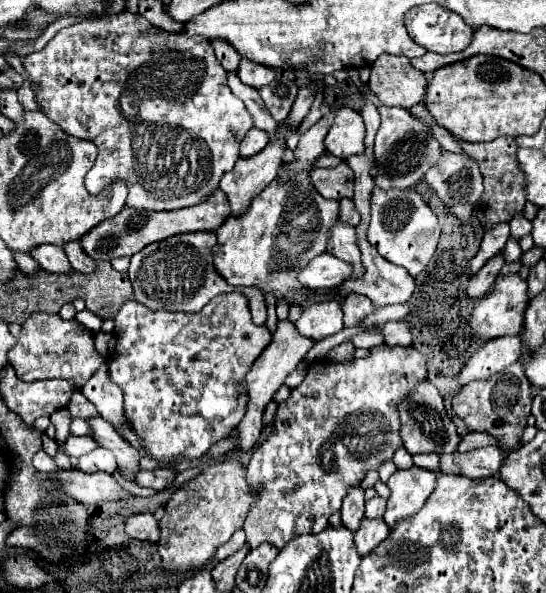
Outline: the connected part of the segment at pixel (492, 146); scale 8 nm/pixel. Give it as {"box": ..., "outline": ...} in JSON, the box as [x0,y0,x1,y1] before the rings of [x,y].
{"box":[460,137,524,229],"outline":[[[500,137],[496,141],[488,141],[488,143],[468,143],[468,141],[460,141],[460,147],[464,149],[464,153],[468,157],[472,157],[482,173],[484,179],[484,197],[480,197],[480,201],[476,203],[476,215],[480,219],[480,225],[484,229],[492,229],[496,227],[500,221],[508,223],[514,215],[522,213],[524,209],[524,173],[520,173],[518,161],[516,161],[516,141],[512,137]]]}

